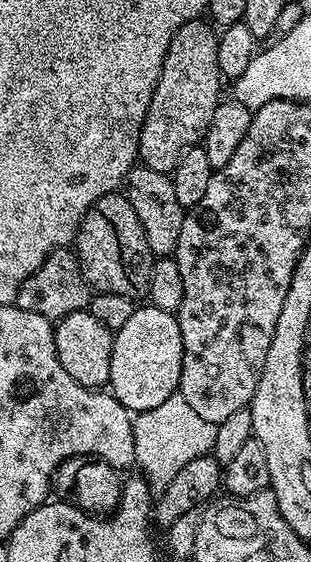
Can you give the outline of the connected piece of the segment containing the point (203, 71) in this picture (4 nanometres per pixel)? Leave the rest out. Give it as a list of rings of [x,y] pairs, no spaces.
[[[203,18],[192,19],[170,41],[170,49],[166,49],[166,61],[162,61],[162,73],[158,73],[158,81],[154,85],[154,93],[150,97],[150,109],[146,109],[146,121],[140,130],[139,162],[145,167],[170,173],[178,165],[182,153],[189,147],[197,146],[203,140],[210,120],[214,118],[214,109],[219,105],[222,92],[220,83],[222,76],[218,69],[217,28]]]

